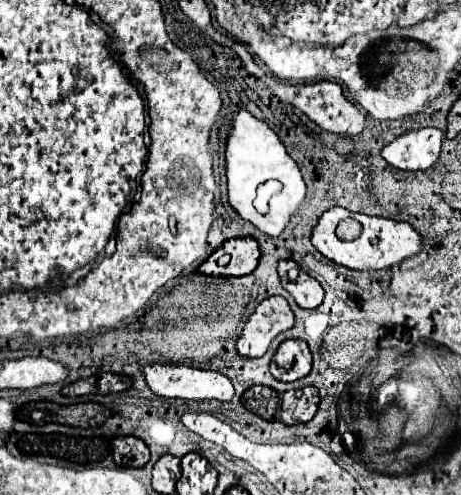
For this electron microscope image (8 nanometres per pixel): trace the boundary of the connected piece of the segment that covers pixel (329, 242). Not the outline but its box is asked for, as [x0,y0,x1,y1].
[311,207,425,269]

